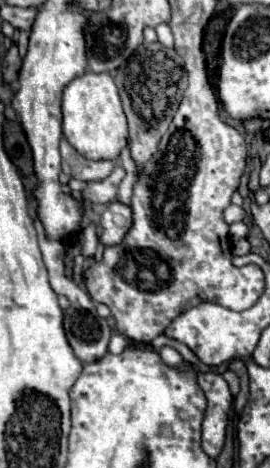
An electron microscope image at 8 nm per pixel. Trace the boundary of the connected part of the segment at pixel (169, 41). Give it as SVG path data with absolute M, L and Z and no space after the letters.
M159 24L155 30L157 30L157 36L159 36L159 42L161 42L163 46L171 48L171 46L173 46L173 32L171 32L169 24Z

